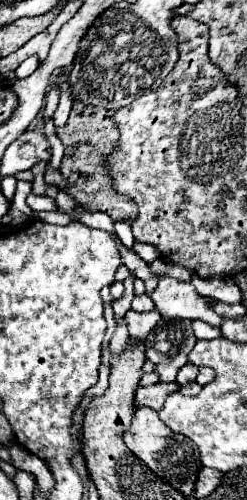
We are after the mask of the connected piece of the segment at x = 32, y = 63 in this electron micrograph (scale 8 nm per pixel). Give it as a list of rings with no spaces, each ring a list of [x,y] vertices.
[[[33,55],[33,57],[27,57],[19,67],[17,67],[17,79],[25,79],[25,77],[29,77],[35,69],[39,67],[39,57],[37,55]]]

